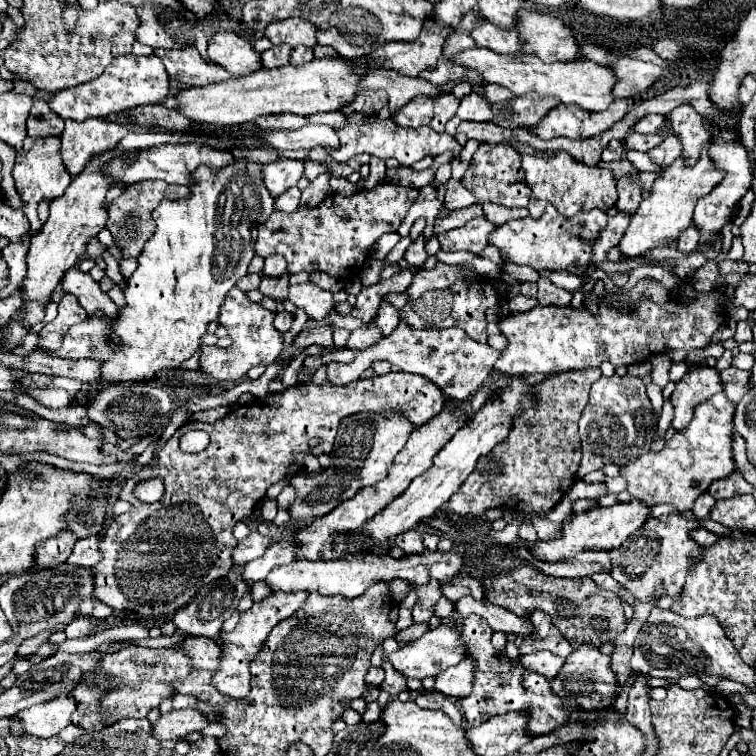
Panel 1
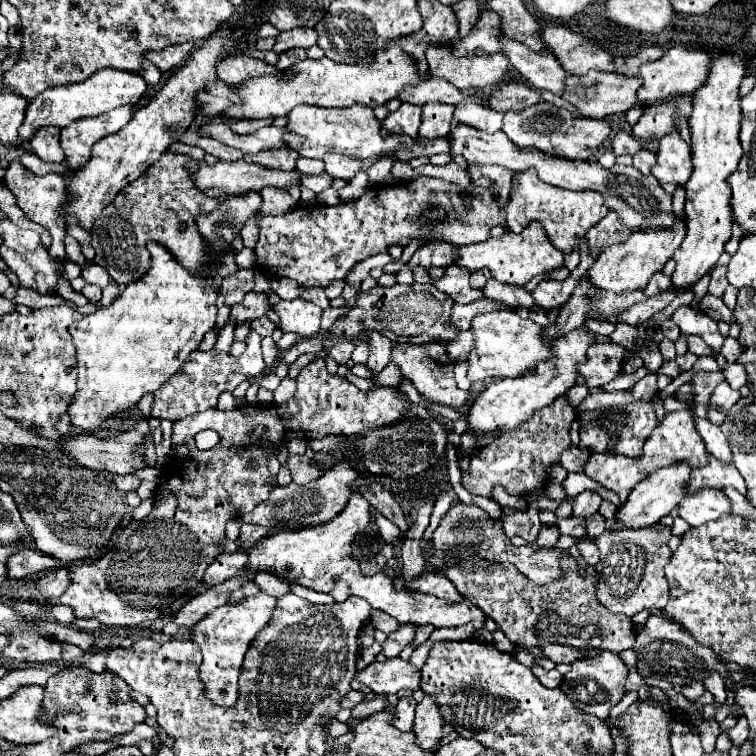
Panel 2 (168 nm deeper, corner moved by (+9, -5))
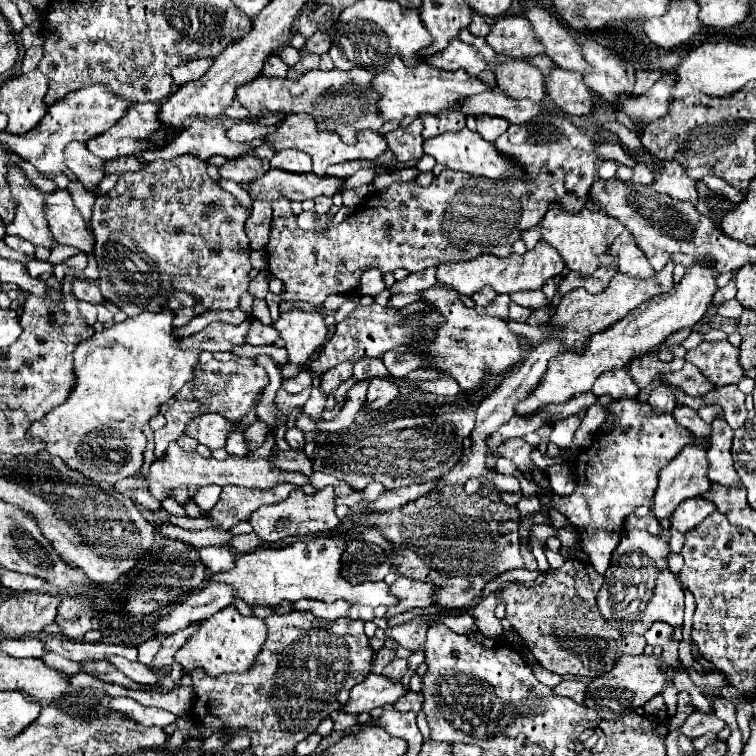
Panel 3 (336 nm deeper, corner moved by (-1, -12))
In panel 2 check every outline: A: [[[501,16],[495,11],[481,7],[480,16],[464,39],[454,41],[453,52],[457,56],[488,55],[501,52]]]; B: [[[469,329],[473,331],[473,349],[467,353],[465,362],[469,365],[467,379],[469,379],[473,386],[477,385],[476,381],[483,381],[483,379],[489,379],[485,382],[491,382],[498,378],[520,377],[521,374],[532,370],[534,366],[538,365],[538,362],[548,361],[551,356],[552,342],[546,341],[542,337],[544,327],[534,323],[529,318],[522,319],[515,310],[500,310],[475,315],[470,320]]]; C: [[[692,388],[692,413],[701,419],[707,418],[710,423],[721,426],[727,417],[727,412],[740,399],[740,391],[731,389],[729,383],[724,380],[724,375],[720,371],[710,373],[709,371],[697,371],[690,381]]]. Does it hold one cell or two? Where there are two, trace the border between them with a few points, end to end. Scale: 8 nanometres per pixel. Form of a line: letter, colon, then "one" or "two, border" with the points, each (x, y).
A: one
B: one
C: two, border (724, 380), (708, 396), (706, 417)

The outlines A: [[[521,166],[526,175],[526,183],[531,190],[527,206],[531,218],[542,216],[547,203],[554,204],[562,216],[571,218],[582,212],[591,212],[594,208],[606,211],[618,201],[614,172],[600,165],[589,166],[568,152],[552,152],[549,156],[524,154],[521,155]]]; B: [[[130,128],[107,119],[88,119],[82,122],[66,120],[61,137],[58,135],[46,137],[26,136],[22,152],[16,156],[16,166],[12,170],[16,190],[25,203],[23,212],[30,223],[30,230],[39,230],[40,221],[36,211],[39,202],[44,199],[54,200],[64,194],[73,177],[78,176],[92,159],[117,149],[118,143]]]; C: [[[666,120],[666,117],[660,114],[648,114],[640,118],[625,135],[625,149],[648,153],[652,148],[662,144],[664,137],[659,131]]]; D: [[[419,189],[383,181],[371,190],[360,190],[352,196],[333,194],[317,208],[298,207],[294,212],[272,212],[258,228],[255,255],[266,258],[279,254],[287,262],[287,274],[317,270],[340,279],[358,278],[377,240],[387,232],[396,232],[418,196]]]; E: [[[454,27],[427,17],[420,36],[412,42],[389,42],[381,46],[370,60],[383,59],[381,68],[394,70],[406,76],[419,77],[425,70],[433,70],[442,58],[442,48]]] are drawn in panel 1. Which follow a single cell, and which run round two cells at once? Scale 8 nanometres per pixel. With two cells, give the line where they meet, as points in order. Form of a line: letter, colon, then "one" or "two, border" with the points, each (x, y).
A: one
B: two, border (61, 137), (58, 154), (65, 169), (72, 177)
C: two, border (631, 131), (645, 134), (651, 132), (658, 133)
D: one
E: one

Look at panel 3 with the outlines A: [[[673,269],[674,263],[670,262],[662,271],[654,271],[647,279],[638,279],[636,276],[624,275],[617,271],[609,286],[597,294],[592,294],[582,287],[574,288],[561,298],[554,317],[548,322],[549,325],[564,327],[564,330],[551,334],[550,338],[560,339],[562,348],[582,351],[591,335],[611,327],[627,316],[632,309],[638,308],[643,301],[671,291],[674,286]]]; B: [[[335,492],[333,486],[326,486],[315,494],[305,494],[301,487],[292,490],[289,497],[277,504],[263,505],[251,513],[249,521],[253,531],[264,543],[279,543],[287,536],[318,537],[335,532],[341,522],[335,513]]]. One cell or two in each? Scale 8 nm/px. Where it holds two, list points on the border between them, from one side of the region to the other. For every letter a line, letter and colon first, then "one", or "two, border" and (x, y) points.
A: one
B: one

